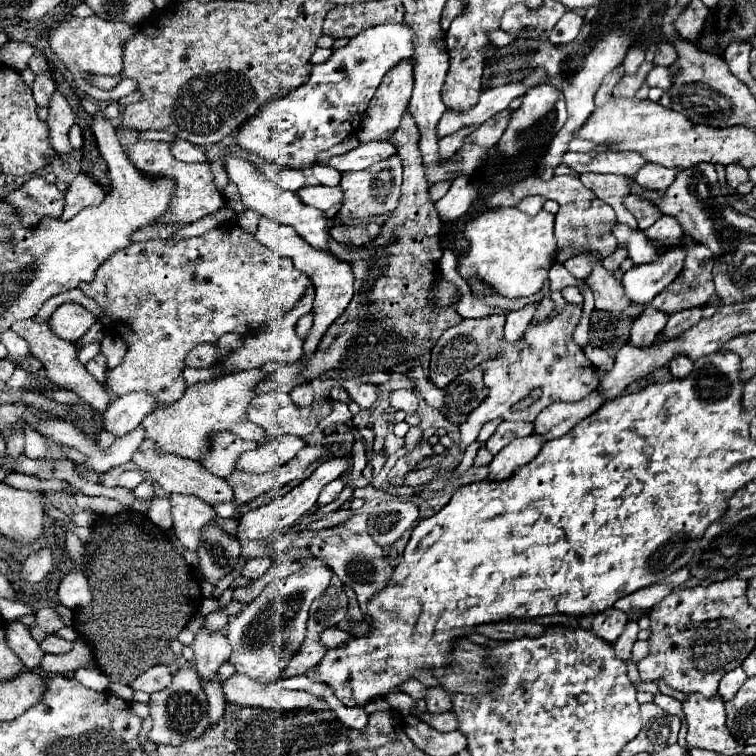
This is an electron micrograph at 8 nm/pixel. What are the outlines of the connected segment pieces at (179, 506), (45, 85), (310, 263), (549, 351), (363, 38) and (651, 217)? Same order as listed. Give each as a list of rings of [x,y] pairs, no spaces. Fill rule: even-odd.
[[[179,496],[177,500],[171,500],[171,506],[173,528],[179,542],[189,550],[197,550],[201,528],[205,526],[205,522],[215,518],[213,506],[205,504],[195,496]]]
[[[37,74],[35,80],[33,80],[31,90],[33,90],[35,102],[37,102],[39,106],[47,106],[47,104],[49,104],[49,98],[51,98],[51,94],[53,94],[53,90],[55,90],[55,82],[53,82],[47,74]]]
[[[261,218],[259,220],[259,228],[255,232],[257,242],[261,242],[263,246],[269,246],[271,250],[289,256],[295,264],[297,270],[301,270],[303,274],[307,274],[315,286],[315,304],[313,304],[313,326],[305,338],[305,358],[309,358],[309,354],[313,354],[313,350],[317,348],[319,340],[323,338],[323,334],[327,332],[327,328],[335,322],[335,318],[341,316],[341,312],[349,306],[351,298],[353,298],[353,270],[349,262],[343,262],[339,258],[335,258],[331,252],[323,252],[323,250],[313,250],[313,246],[309,246],[301,236],[297,236],[297,230],[293,230],[293,226],[285,226],[273,218]]]
[[[567,304],[567,308],[555,316],[547,318],[541,324],[525,330],[521,340],[517,342],[501,342],[501,348],[505,354],[501,358],[493,358],[493,362],[483,362],[481,368],[485,370],[485,384],[489,386],[489,398],[469,414],[465,424],[459,426],[461,432],[461,448],[467,448],[471,442],[477,440],[479,430],[485,422],[493,418],[503,418],[503,420],[535,420],[537,414],[553,404],[553,402],[577,402],[585,396],[589,396],[597,386],[599,386],[599,376],[595,366],[587,360],[585,352],[581,346],[573,342],[573,330],[581,318],[581,306]],[[541,388],[541,396],[525,408],[525,412],[511,412],[511,406],[531,394],[531,390]]]
[[[403,22],[381,24],[357,34],[345,48],[333,52],[325,64],[313,66],[305,86],[291,90],[287,96],[275,100],[273,106],[263,108],[239,132],[237,146],[289,168],[315,164],[319,152],[329,150],[353,132],[359,112],[365,112],[383,76],[399,62],[413,58],[415,44],[413,30],[409,28]]]
[[[635,194],[627,196],[627,198],[623,200],[623,204],[625,204],[627,210],[633,212],[633,216],[637,218],[641,230],[647,230],[649,226],[653,226],[653,224],[663,216],[663,212],[661,212],[659,208],[655,208],[655,204],[649,204],[649,202],[637,198]]]

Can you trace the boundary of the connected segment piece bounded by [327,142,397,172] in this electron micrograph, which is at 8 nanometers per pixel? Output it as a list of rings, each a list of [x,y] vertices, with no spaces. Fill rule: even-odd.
[[[369,142],[361,144],[341,156],[335,156],[327,162],[329,168],[335,168],[337,172],[349,172],[349,170],[365,170],[367,166],[385,160],[393,156],[397,150],[391,142]]]

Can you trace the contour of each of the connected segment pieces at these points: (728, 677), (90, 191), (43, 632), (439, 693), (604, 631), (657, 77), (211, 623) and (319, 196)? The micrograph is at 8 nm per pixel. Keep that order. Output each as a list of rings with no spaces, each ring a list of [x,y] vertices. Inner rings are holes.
[[[741,666],[735,668],[735,670],[731,670],[729,674],[725,674],[725,678],[719,684],[719,694],[721,694],[723,702],[729,702],[737,694],[737,690],[743,686],[745,680],[747,680],[747,674],[743,672]]]
[[[77,174],[65,192],[65,210],[61,220],[71,220],[87,206],[99,206],[105,198],[103,188],[91,180],[87,174]]]
[[[49,608],[49,610],[37,610],[37,612],[35,612],[35,622],[33,622],[33,626],[29,626],[31,636],[33,636],[37,642],[41,642],[45,636],[57,632],[59,628],[63,628],[63,622],[61,622],[61,618],[55,614],[53,608]]]
[[[427,688],[427,709],[429,713],[445,713],[452,710],[451,696],[443,688]]]
[[[617,608],[605,610],[605,614],[593,616],[593,632],[607,642],[615,642],[623,634],[627,622],[629,618],[625,612],[619,612]]]
[[[653,66],[653,70],[647,74],[647,82],[649,82],[649,86],[669,90],[673,86],[673,74],[665,66]]]
[[[223,610],[213,611],[213,616],[207,616],[207,630],[221,630],[229,621],[229,617]]]
[[[303,186],[303,188],[297,190],[297,196],[303,204],[313,206],[313,208],[323,210],[323,212],[327,212],[331,206],[343,202],[343,194],[341,194],[339,186],[335,186],[335,188],[329,188],[329,186]]]

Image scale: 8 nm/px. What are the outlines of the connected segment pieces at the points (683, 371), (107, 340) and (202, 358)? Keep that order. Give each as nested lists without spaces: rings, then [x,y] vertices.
[[[673,358],[673,362],[669,364],[669,370],[673,374],[673,378],[687,378],[689,372],[693,370],[693,360],[691,358]]]
[[[105,336],[105,338],[101,340],[101,352],[105,354],[107,364],[109,364],[107,370],[111,370],[113,366],[117,366],[117,364],[123,362],[125,350],[127,350],[127,344],[125,344],[125,340],[121,340],[119,336]]]
[[[199,344],[185,358],[185,364],[195,366],[195,368],[211,366],[213,362],[217,362],[217,348],[213,344]]]

